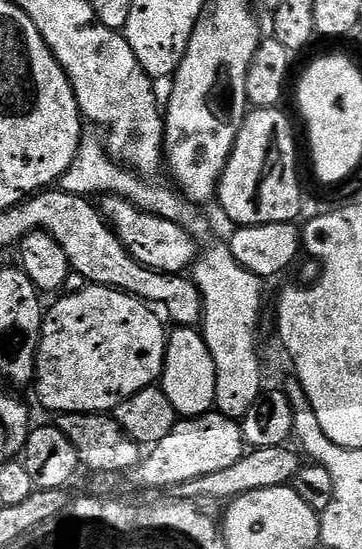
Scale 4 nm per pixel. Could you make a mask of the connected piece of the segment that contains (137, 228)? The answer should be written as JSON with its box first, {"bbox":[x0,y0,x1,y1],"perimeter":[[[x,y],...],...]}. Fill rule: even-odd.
{"bbox":[99,195,197,273],"perimeter":[[[106,195],[100,201],[102,203],[99,211],[104,222],[111,228],[116,242],[134,263],[166,273],[184,272],[193,263],[197,255],[197,243],[184,231],[184,226],[141,212],[116,195]]]}

